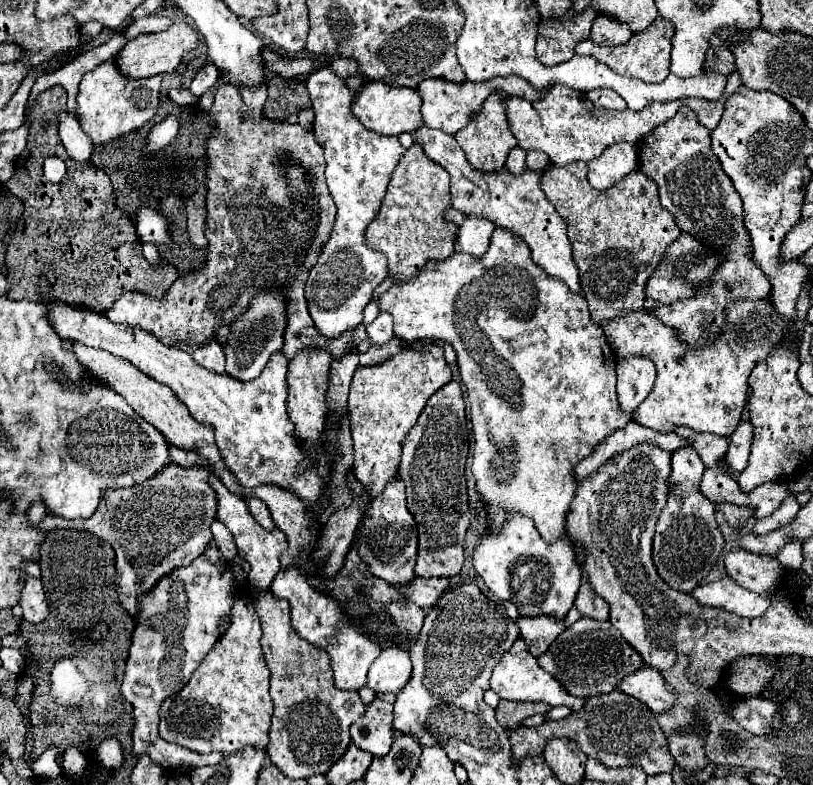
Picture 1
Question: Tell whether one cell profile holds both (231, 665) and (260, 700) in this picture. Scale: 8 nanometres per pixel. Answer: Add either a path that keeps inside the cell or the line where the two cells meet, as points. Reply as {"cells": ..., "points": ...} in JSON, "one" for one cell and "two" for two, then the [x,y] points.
{"cells":"one","points":[[229,685]]}

